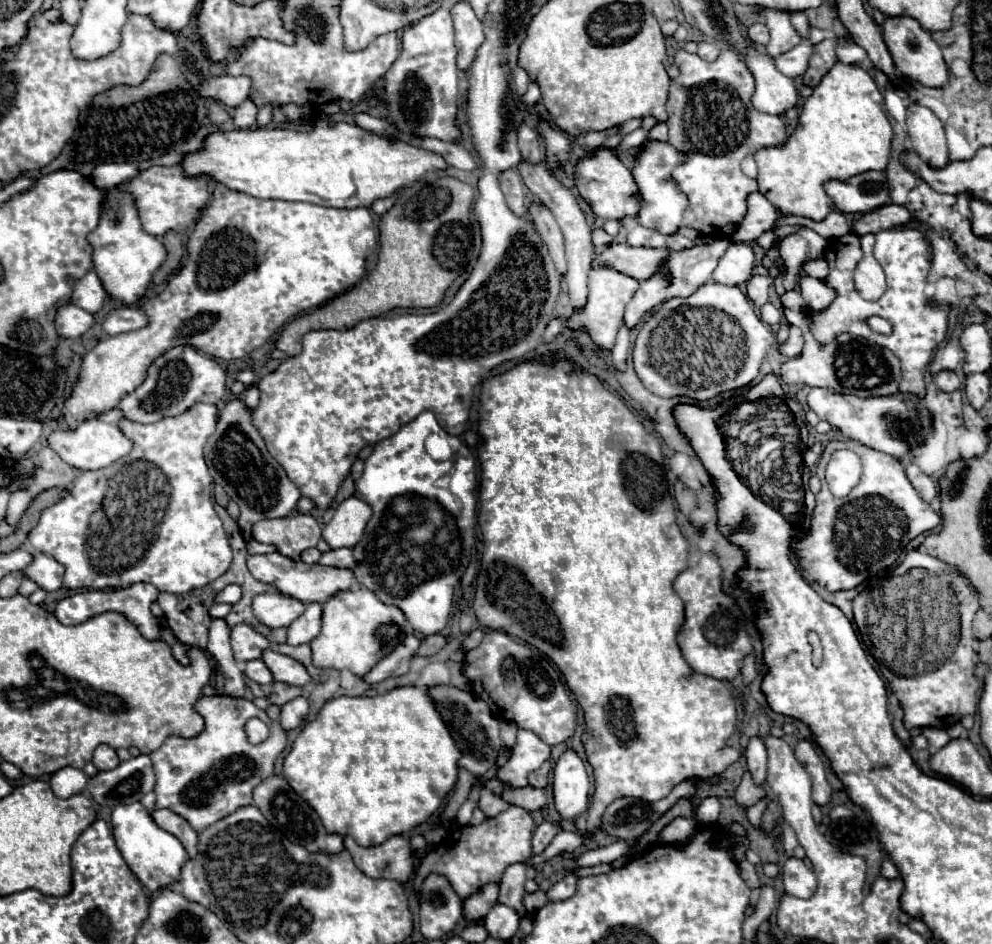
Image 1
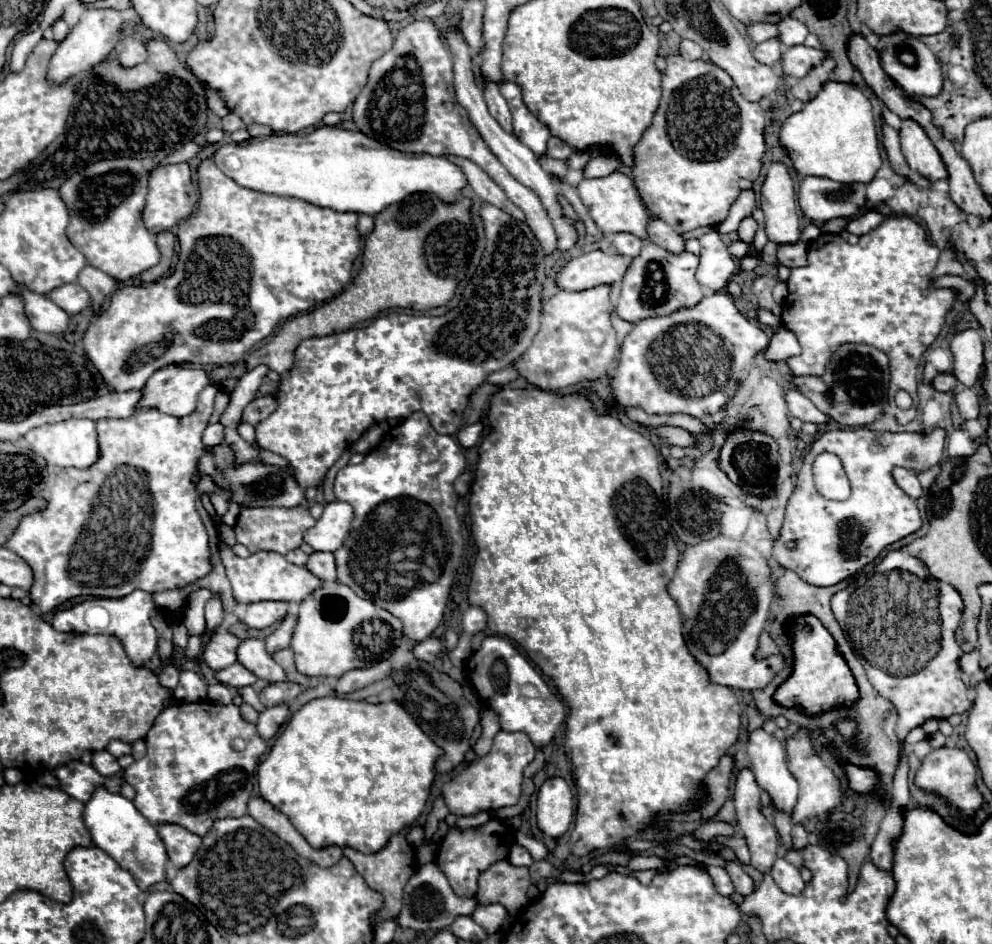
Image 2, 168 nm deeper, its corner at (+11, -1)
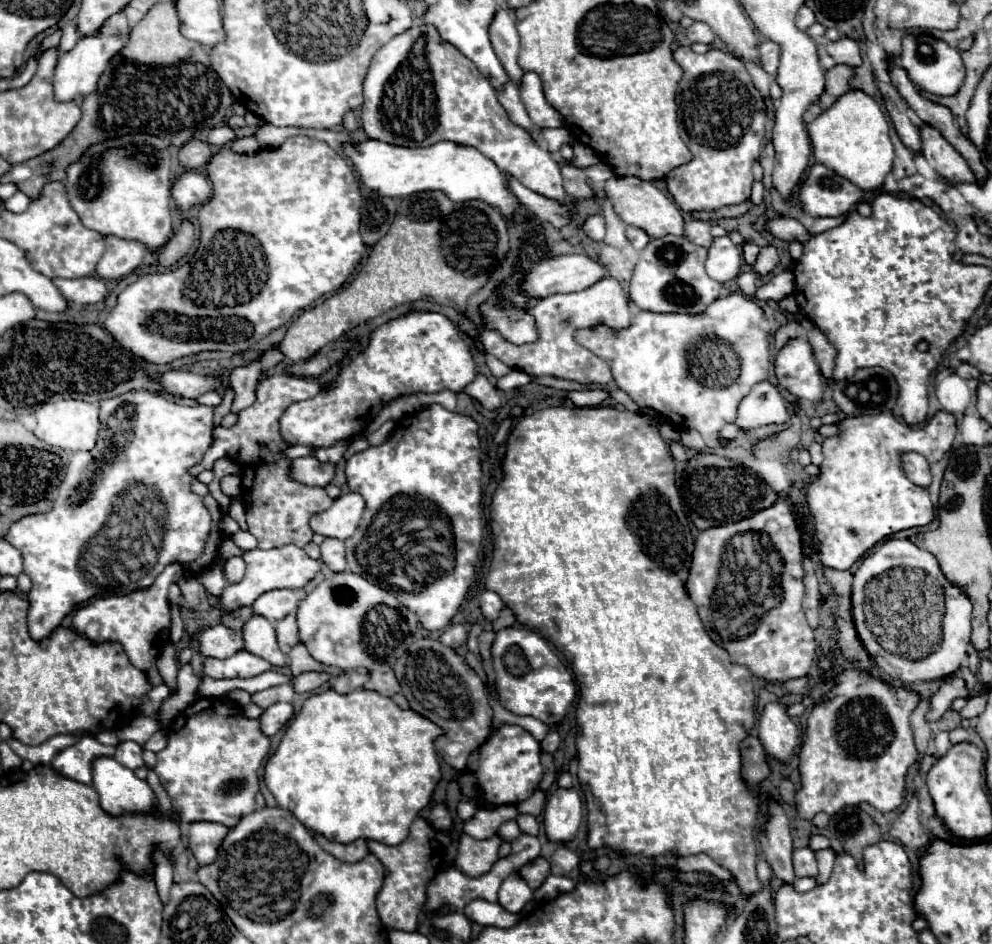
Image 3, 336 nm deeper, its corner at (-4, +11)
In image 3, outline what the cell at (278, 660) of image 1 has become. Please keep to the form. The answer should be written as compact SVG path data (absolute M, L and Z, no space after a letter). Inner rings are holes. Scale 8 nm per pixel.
M253 614L245 622L241 634L243 634L243 640L245 640L247 652L265 658L273 666L285 666L287 656L279 650L277 638L275 638L275 626L269 620Z

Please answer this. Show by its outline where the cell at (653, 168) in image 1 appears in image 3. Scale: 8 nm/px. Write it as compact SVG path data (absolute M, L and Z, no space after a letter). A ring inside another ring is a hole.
M689 220L685 224L685 236L691 242L695 242L697 246L703 246L703 248L709 248L711 242L713 242L711 224L709 222L703 222L703 220Z

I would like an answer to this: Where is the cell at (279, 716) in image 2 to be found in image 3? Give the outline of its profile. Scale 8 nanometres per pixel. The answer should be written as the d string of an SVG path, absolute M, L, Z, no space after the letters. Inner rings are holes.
M277 702L277 704L269 706L267 710L263 710L263 714L259 718L259 728L263 730L263 734L273 736L287 724L291 714L293 714L293 706L291 704Z

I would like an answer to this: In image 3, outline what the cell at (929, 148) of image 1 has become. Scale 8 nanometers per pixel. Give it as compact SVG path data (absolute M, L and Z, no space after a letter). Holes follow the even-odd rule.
M925 126L921 130L921 144L923 156L939 176L947 178L953 184L975 182L975 174L971 172L965 158L939 134L939 130Z

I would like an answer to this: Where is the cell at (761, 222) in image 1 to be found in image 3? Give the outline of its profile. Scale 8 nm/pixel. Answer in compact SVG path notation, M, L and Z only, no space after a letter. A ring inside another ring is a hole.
M765 246L765 248L761 250L761 254L759 254L753 270L763 276L763 274L769 274L777 264L779 264L779 254L777 254L777 250L775 250L773 246Z

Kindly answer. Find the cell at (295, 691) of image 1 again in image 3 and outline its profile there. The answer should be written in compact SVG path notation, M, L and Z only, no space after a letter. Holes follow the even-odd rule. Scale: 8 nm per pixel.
M303 672L303 674L293 678L295 692L311 692L311 690L323 686L325 682L329 682L327 672Z

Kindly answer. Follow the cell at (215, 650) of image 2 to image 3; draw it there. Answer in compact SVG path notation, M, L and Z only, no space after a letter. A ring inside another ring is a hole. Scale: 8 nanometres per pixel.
M223 624L203 628L191 634L191 642L197 646L197 650L203 656L213 656L213 658L229 658L235 652L243 650L241 632L235 632Z

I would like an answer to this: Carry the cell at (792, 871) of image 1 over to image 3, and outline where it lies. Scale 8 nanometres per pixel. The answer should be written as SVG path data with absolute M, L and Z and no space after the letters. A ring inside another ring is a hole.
M795 848L793 850L793 866L795 866L795 876L805 878L817 876L817 860L811 848Z

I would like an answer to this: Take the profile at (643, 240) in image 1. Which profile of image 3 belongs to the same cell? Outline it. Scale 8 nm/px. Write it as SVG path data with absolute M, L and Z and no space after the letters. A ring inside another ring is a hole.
M627 226L627 238L629 238L629 242L633 244L635 250L643 250L649 242L649 236L637 226Z

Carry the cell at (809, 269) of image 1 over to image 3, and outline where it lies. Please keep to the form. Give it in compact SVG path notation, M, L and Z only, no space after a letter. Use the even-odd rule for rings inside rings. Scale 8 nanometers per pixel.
M777 216L777 218L771 218L771 220L765 220L765 232L769 232L771 236L779 238L779 240L809 240L811 234L805 230L805 226L795 220L795 218L785 218L785 216Z

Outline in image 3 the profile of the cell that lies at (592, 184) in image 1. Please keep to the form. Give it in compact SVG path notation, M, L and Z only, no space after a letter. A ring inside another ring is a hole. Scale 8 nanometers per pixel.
M611 176L605 182L605 190L607 190L609 200L615 206L615 212L621 216L621 220L625 224L645 230L649 234L649 238L663 238L667 234L683 236L683 226L685 226L683 212L673 202L673 198L665 190L659 190L653 182L645 182L645 180L639 180L633 176L625 176L625 178Z

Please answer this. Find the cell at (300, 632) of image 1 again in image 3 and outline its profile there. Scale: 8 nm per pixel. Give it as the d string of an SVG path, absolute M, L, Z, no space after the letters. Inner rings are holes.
M295 614L285 616L283 620L279 620L275 624L275 632L277 632L277 642L283 654L289 654L291 646L295 646L299 642L299 632L297 632L297 624L295 624Z

